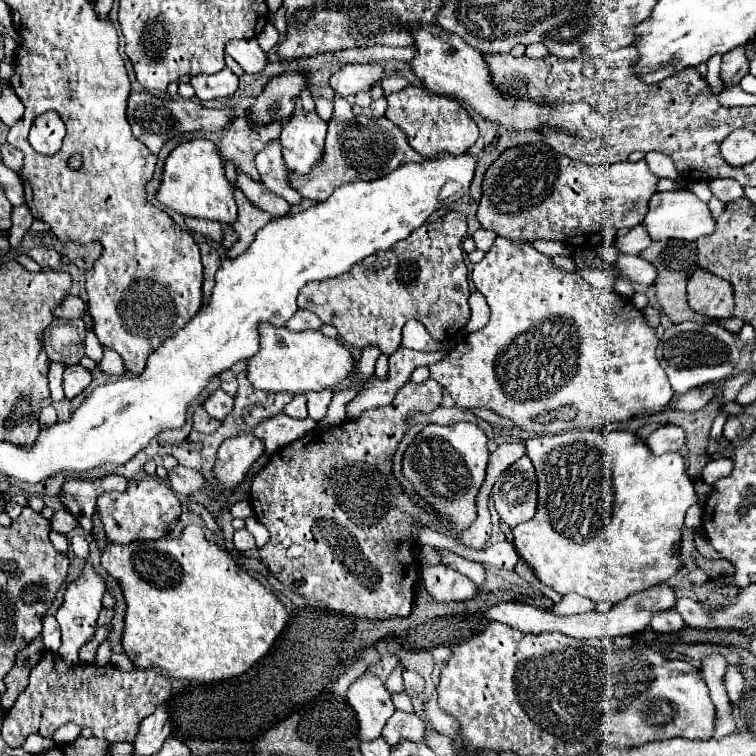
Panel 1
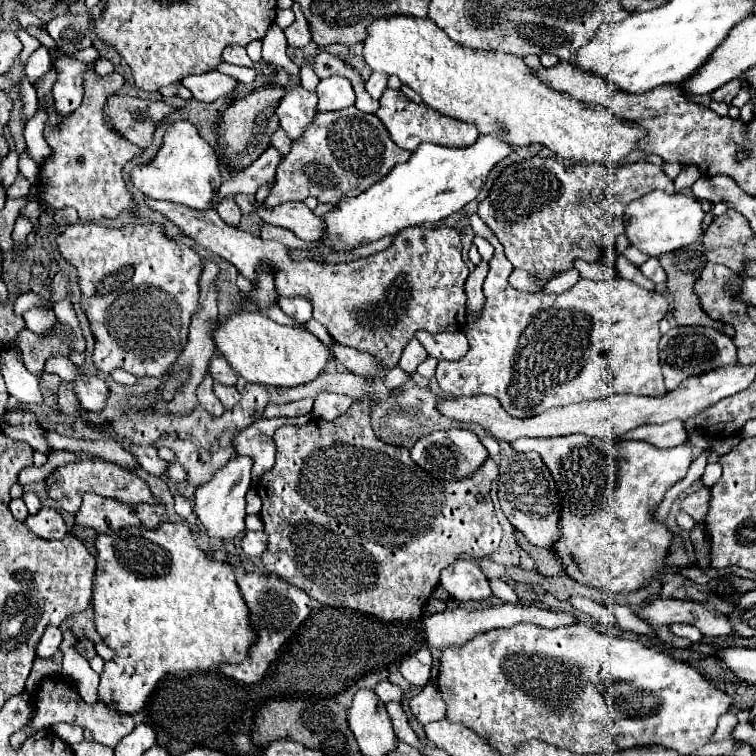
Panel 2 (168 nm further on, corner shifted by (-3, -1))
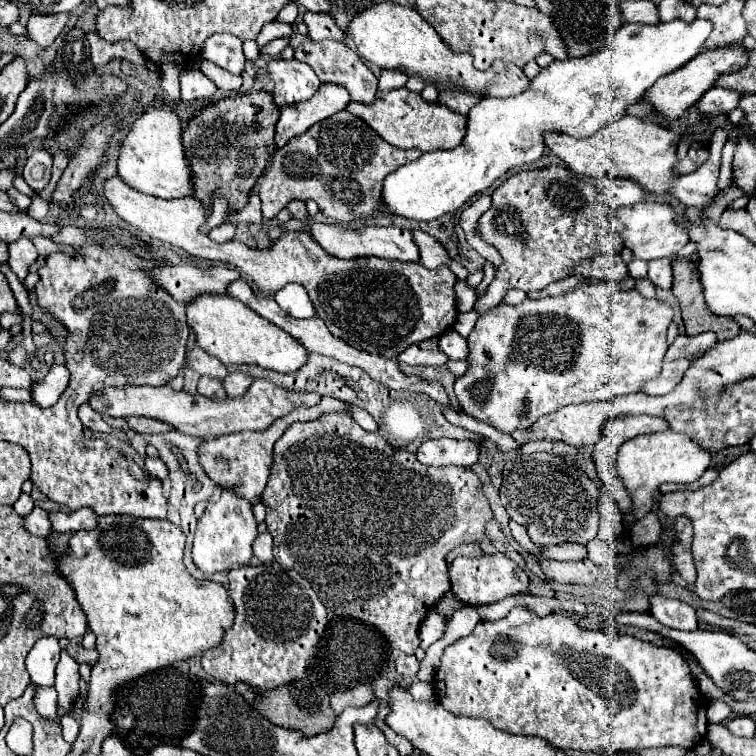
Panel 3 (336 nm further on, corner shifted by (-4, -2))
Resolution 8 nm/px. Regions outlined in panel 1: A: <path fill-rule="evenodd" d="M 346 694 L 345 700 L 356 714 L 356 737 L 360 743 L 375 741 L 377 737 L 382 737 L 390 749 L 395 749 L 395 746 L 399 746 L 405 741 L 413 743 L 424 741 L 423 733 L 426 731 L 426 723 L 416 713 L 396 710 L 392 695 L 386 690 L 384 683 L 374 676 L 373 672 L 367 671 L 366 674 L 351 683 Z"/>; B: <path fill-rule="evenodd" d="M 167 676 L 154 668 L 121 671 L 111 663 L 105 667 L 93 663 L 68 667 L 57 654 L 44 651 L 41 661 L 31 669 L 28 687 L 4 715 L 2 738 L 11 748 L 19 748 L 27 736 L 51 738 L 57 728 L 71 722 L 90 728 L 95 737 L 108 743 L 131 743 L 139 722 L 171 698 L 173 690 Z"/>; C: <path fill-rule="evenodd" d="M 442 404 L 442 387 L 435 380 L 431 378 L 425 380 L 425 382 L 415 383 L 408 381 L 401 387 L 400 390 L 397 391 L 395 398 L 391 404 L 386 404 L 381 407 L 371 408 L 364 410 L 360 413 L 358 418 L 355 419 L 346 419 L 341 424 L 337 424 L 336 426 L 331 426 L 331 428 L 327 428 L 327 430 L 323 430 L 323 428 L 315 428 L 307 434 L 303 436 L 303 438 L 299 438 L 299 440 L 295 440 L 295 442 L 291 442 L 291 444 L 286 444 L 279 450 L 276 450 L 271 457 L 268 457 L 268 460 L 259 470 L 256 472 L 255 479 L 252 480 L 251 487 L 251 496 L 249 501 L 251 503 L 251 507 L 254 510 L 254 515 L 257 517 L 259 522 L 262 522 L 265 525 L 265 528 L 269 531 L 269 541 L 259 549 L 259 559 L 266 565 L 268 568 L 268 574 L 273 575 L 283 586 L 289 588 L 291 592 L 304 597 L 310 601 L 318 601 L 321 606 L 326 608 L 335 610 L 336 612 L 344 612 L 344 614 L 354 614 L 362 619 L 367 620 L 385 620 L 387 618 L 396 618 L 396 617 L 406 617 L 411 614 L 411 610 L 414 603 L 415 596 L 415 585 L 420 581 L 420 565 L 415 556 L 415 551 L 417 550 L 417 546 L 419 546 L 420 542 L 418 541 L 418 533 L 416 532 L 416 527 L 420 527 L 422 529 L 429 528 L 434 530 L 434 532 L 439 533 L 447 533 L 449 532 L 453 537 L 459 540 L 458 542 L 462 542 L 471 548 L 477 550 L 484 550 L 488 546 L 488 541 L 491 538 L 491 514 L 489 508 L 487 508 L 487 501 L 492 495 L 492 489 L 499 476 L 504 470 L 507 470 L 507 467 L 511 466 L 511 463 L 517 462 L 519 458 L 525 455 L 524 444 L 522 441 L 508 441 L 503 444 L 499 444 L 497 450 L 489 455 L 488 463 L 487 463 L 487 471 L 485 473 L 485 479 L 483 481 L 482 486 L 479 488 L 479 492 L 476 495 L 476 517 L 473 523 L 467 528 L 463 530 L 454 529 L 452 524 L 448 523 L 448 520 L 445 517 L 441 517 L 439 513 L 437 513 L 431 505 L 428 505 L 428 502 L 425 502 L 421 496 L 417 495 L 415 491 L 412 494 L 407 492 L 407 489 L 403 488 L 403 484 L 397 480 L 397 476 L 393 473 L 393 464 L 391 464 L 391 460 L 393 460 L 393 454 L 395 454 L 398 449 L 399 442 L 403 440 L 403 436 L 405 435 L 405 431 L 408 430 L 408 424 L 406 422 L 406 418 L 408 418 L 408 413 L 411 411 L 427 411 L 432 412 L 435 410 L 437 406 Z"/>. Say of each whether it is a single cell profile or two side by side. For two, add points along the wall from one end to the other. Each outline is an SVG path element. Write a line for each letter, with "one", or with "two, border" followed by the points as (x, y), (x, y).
A: two, border (395, 709), (384, 723), (379, 734), (380, 736)
B: one
C: one

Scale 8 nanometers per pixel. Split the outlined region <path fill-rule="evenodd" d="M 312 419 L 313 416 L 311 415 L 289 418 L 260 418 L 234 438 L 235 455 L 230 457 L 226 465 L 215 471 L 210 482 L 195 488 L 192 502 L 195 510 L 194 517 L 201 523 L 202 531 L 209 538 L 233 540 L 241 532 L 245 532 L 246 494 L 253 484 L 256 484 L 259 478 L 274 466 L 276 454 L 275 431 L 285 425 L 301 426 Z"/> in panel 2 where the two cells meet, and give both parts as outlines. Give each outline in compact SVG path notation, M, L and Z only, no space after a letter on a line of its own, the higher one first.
M311 415L289 418L260 418L234 438L235 454L249 456L251 460L254 460L251 473L252 484L256 484L259 478L274 466L275 431L285 425L301 426L312 419Z
M232 455L214 476L210 478L210 482L202 484L195 488L193 496L194 517L203 526L202 531L209 538L220 538L221 540L233 540L241 532L245 532L246 518L246 494L253 486L251 482L251 473L254 460L249 456Z

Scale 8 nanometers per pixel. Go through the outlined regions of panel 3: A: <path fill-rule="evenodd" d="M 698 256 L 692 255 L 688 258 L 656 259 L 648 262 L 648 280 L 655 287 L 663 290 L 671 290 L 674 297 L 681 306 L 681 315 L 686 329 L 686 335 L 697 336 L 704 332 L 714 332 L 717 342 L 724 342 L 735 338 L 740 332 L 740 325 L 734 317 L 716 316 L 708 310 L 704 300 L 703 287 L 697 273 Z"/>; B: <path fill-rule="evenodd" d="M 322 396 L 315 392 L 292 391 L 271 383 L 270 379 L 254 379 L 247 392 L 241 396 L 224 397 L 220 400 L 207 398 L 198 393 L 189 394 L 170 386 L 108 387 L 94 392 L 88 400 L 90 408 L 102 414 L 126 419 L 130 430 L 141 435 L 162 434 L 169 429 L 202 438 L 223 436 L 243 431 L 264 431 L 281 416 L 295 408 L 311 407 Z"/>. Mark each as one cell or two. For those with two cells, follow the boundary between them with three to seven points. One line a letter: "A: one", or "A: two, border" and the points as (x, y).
A: two, border (672, 258), (672, 282), (670, 289)
B: two, border (125, 418), (127, 416), (150, 417), (162, 420), (170, 428)

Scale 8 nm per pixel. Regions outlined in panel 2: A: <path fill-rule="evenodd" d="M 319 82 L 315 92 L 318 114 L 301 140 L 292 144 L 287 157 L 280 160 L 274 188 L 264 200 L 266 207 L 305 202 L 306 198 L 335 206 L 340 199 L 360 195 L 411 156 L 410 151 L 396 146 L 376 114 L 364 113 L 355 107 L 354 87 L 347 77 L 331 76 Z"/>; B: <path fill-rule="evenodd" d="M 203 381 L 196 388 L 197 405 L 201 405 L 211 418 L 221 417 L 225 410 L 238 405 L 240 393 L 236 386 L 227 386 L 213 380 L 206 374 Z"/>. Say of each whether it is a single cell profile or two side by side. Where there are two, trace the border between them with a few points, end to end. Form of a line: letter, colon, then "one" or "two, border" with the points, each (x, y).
A: two, border (354, 106), (350, 105), (337, 110), (318, 112)
B: two, border (213, 380), (212, 391), (224, 410)

